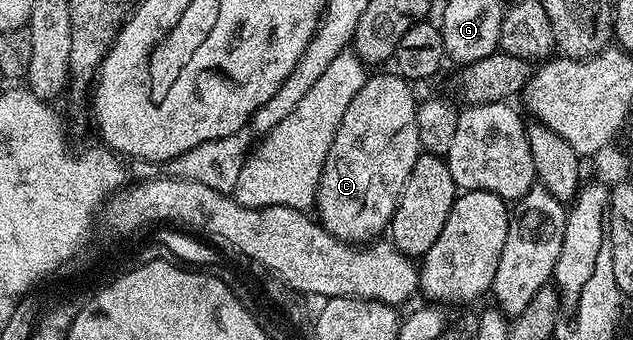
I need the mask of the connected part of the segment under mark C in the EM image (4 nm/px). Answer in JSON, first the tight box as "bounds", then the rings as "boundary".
{"bounds":[314,73,422,245],"boundary":[[[395,73],[369,74],[362,89],[358,89],[354,101],[350,101],[350,109],[346,109],[342,116],[342,125],[338,125],[338,133],[330,145],[330,153],[326,153],[326,165],[322,165],[314,208],[320,226],[337,239],[353,245],[364,245],[369,241],[379,240],[383,236],[380,234],[389,230],[402,189],[406,189],[410,169],[414,169],[414,161],[418,161],[422,153],[416,124],[418,95],[412,92],[412,87],[409,80]]]}

